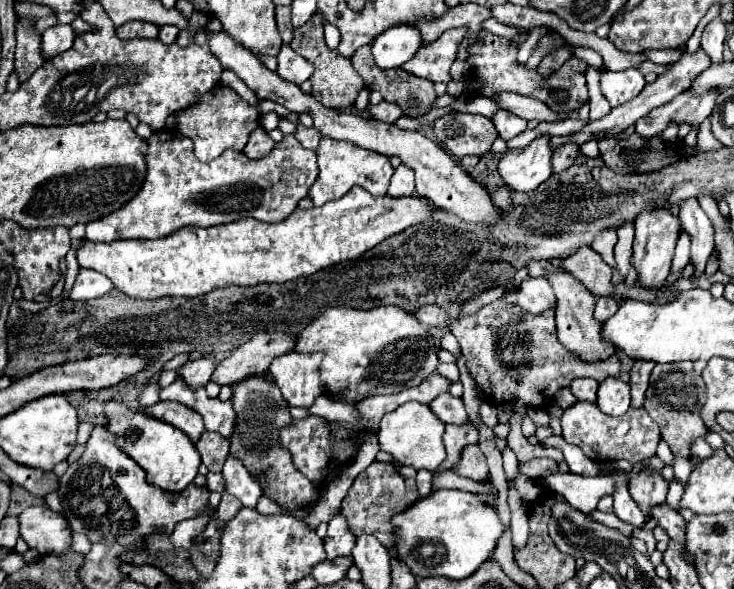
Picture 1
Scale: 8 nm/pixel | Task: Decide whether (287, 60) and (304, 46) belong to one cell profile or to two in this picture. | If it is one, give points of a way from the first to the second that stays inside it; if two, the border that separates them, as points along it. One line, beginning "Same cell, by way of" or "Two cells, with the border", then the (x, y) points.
Two cells, with the border (290, 44), (291, 48), (299, 56), (303, 56), (303, 58), (306, 58), (313, 64), (314, 72), (309, 79)

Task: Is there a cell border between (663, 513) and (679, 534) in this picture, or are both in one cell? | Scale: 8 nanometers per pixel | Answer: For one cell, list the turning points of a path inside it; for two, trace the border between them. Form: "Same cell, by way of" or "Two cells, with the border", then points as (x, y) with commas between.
Same cell, by way of (671, 519), (672, 529)

